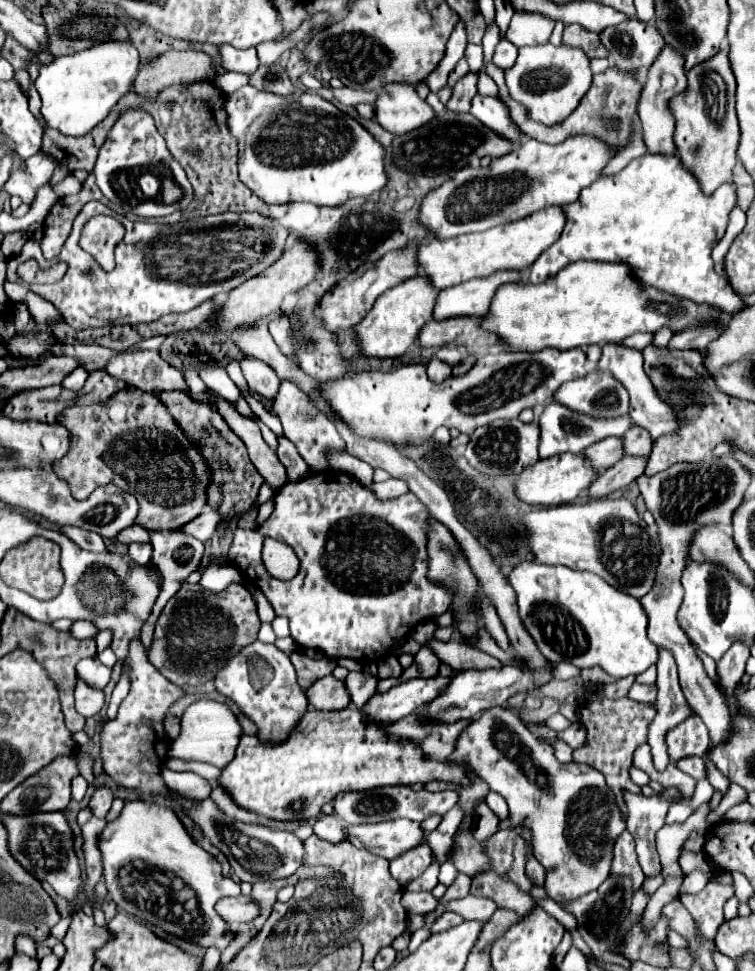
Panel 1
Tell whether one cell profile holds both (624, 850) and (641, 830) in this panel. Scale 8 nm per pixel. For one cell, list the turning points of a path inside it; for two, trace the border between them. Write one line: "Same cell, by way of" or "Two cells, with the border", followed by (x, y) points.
Two cells, with the border (627, 831), (630, 832), (630, 834), (632, 834), (632, 836), (634, 837), (637, 857), (641, 866), (641, 871), (645, 874), (645, 877)

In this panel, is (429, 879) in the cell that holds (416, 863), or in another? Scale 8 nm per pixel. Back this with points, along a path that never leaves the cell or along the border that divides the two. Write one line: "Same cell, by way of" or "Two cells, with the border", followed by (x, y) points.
Two cells, with the border (404, 888), (410, 882), (413, 882), (416, 878), (419, 878), (428, 869), (428, 866), (430, 866), (430, 864), (433, 864), (433, 861)

